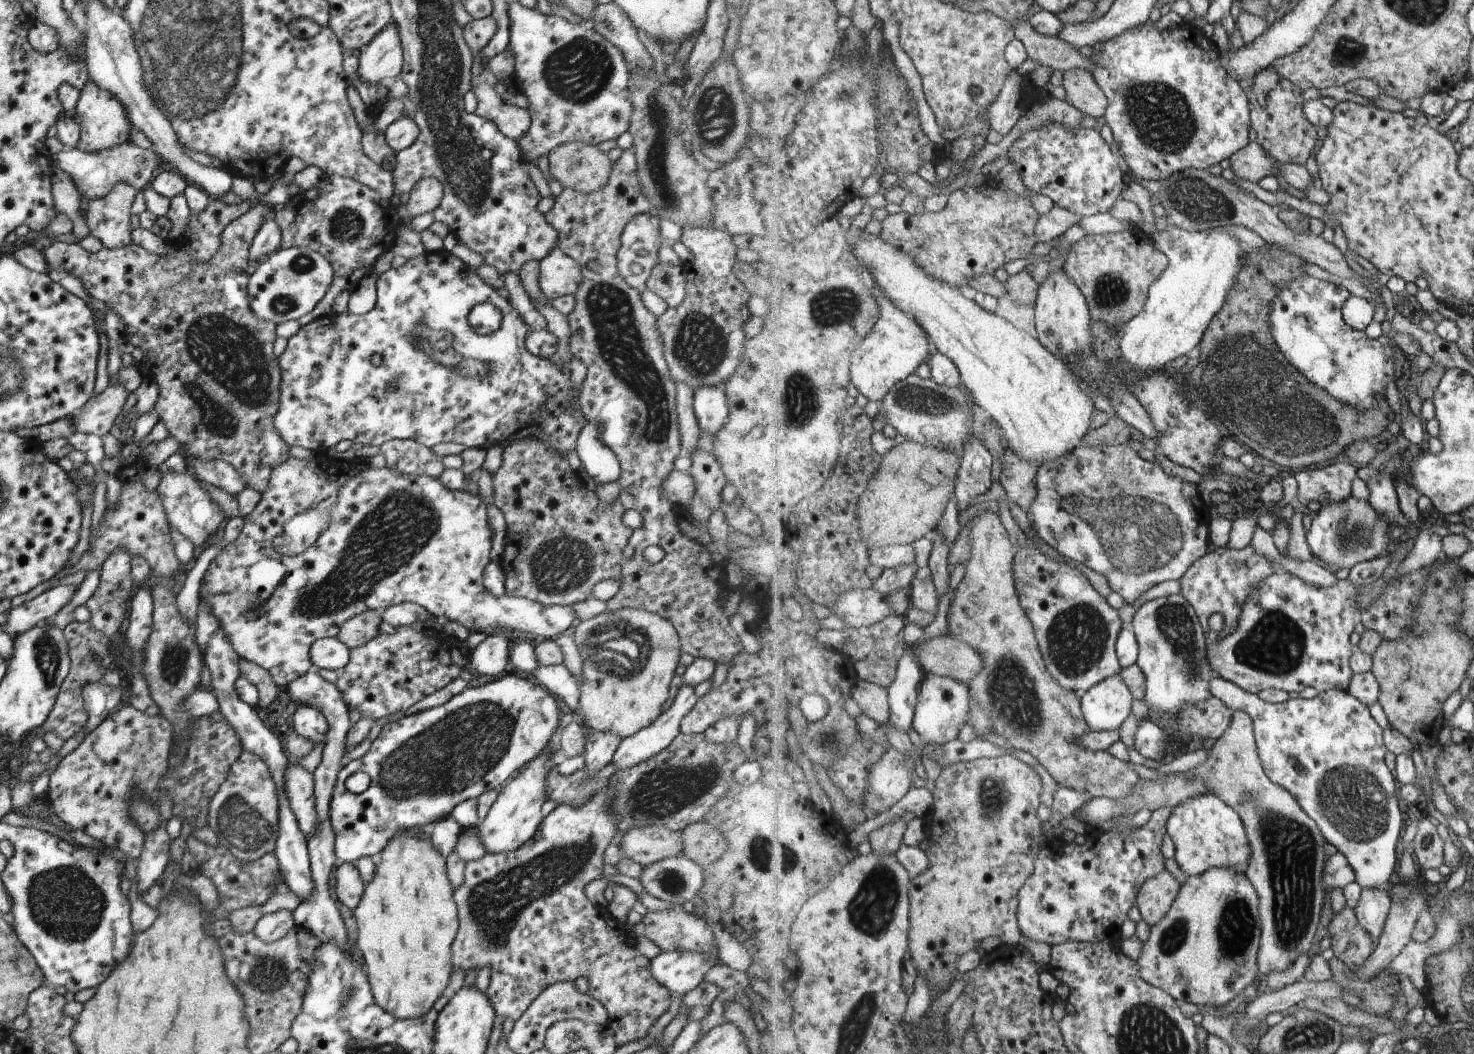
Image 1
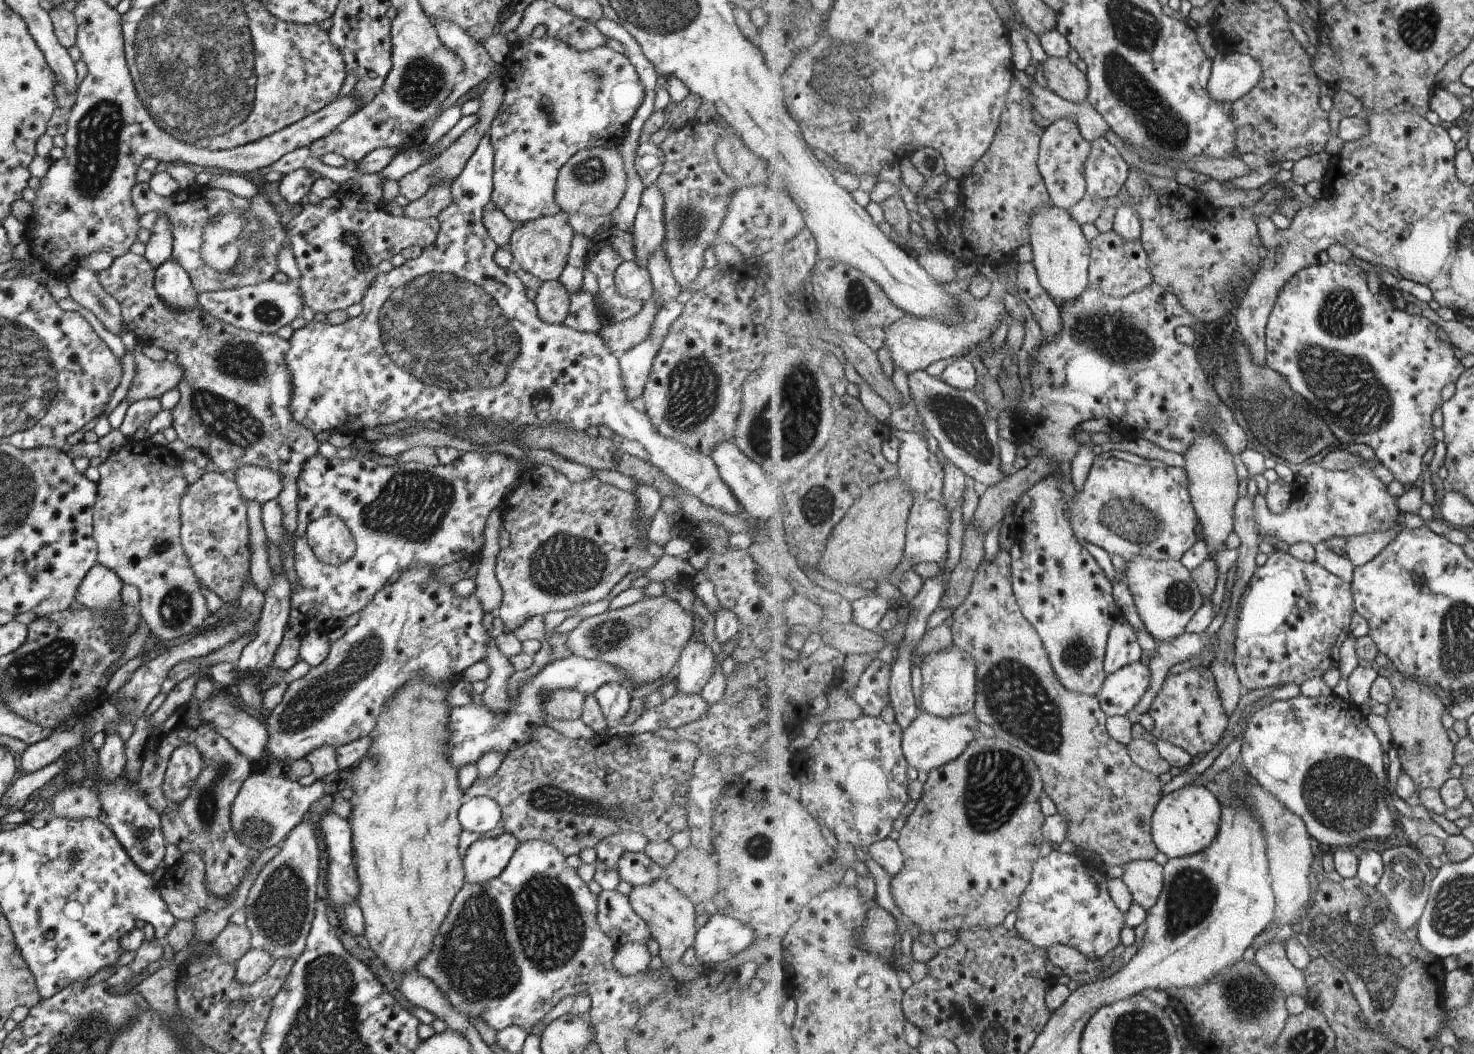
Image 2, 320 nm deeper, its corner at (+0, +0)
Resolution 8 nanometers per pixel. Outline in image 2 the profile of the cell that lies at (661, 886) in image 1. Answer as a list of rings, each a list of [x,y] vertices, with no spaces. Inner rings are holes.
[[[625,851],[617,861],[616,871],[619,880],[631,887],[649,884],[653,879],[663,876],[663,869],[647,858],[643,851]]]

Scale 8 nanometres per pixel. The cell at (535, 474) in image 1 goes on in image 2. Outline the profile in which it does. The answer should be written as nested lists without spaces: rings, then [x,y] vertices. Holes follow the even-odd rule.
[[[540,465],[519,473],[518,485],[503,500],[502,528],[510,534],[509,544],[495,557],[494,575],[502,595],[495,610],[509,634],[533,615],[561,612],[597,602],[629,572],[650,569],[656,559],[645,549],[649,522],[636,516],[636,498],[631,492],[600,482],[595,477],[572,483],[567,476]]]

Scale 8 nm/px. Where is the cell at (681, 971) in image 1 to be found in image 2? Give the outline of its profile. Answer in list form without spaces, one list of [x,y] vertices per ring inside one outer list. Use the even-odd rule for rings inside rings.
[[[709,915],[695,933],[692,947],[697,964],[706,962],[710,967],[724,964],[728,958],[747,948],[754,940],[751,926],[727,915]]]

